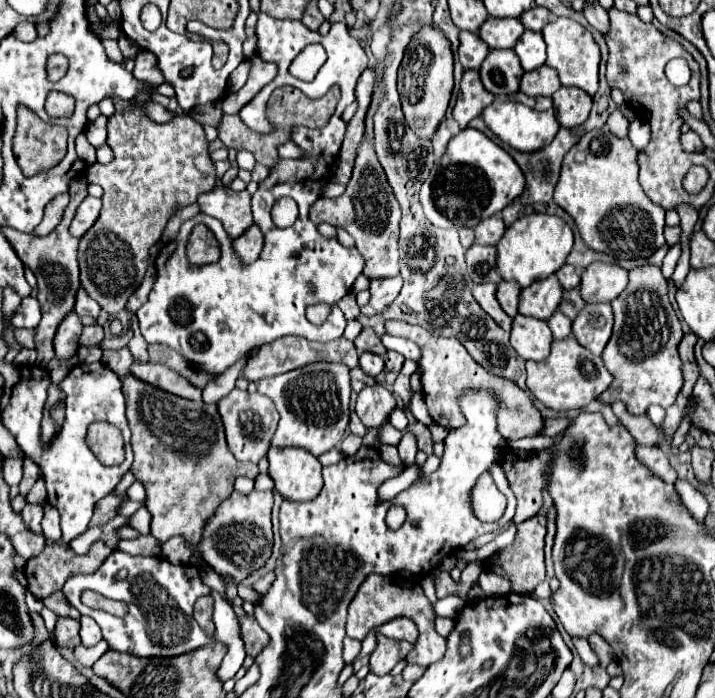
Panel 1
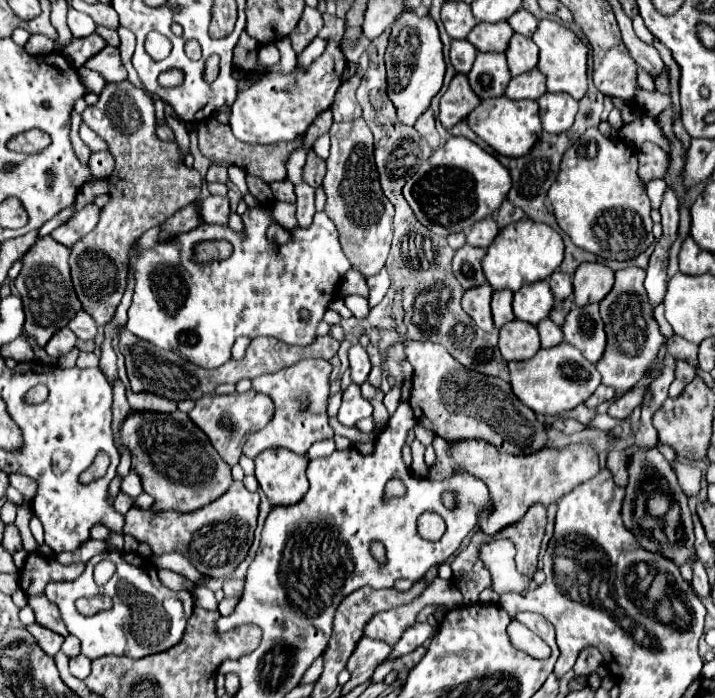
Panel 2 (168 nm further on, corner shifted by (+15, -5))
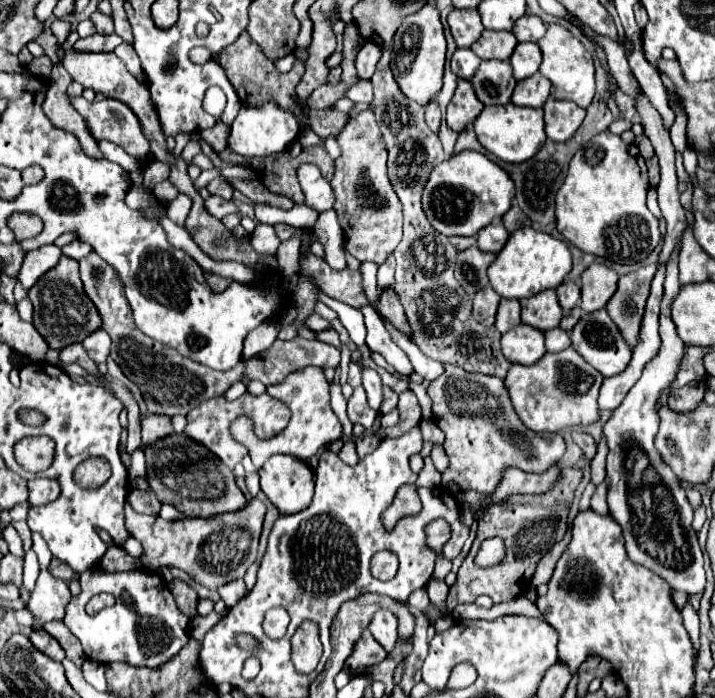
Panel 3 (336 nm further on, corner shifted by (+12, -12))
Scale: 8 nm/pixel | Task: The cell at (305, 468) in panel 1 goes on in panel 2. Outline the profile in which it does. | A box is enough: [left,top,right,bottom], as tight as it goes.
[255,448,309,506]

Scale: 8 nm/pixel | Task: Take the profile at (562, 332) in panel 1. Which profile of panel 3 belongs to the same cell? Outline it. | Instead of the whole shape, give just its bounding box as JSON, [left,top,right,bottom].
[544,327,570,353]

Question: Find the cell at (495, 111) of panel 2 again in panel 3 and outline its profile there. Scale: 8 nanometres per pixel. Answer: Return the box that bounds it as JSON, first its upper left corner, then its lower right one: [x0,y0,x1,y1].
[474,103,546,163]

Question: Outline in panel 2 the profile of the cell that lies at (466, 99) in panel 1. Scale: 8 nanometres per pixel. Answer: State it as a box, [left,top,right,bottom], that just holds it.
[439,74,479,128]

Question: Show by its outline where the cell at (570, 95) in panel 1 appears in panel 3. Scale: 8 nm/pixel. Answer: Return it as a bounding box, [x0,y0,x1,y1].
[544,97,586,143]

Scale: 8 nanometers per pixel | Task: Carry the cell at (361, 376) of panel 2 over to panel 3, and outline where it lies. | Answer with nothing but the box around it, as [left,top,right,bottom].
[362,367,382,409]

